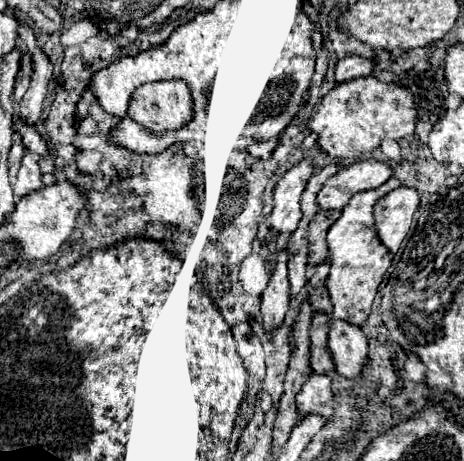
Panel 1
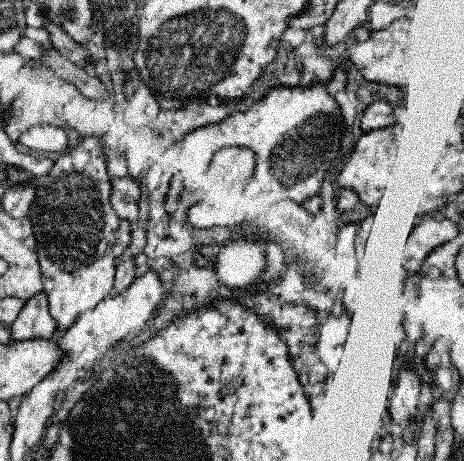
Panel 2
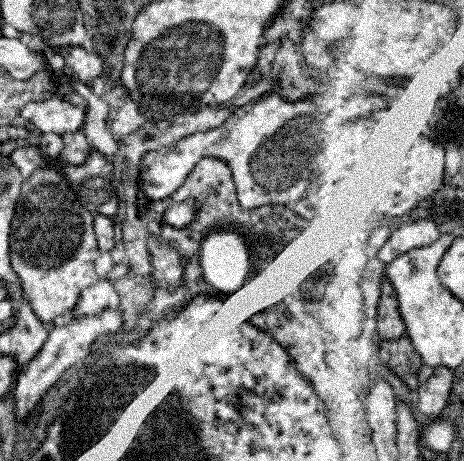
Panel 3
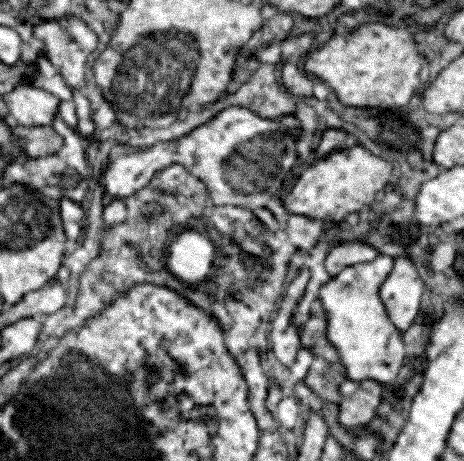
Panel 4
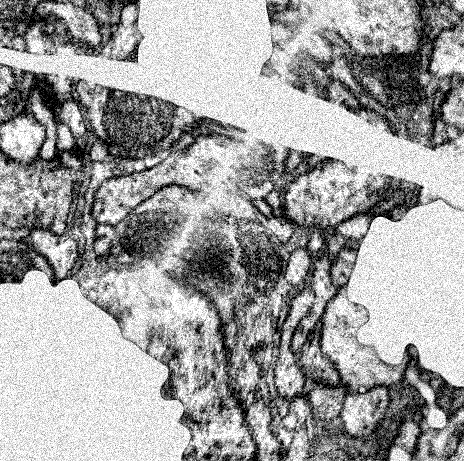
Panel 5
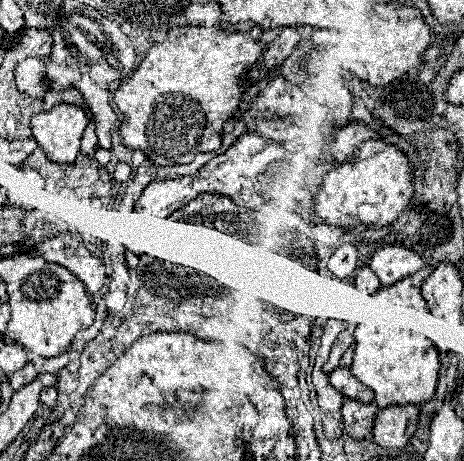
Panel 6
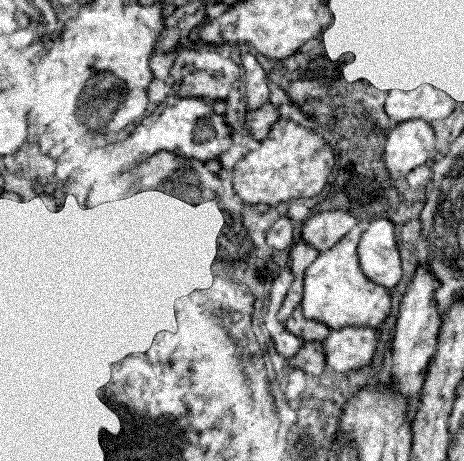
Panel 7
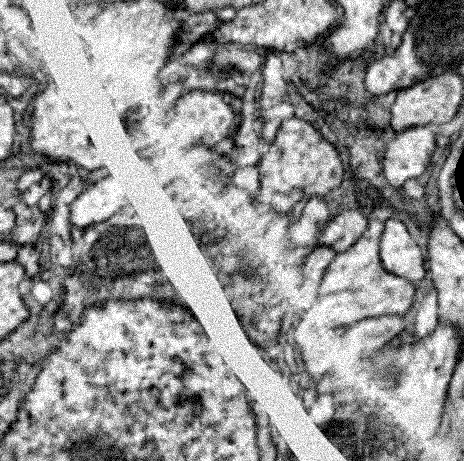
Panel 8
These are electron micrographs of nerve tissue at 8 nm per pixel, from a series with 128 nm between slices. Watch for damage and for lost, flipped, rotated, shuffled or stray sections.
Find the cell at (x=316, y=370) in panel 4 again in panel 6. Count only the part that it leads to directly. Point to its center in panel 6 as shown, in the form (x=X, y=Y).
(x=357, y=417)

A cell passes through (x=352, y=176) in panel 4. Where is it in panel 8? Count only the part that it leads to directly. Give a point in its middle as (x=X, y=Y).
(x=303, y=159)

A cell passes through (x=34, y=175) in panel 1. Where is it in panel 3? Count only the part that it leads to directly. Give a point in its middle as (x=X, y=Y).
(x=103, y=296)

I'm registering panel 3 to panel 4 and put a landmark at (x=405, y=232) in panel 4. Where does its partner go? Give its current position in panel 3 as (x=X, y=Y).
(x=463, y=220)

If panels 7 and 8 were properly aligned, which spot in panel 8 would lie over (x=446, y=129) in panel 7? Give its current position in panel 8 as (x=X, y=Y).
(x=450, y=129)

